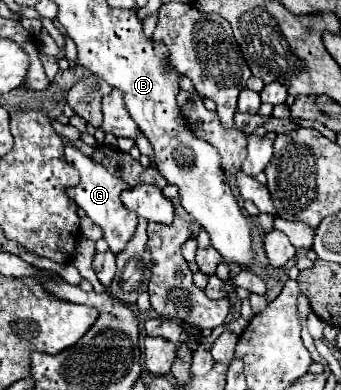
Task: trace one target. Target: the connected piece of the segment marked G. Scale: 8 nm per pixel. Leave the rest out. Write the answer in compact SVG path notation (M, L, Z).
M66 144L64 146L64 158L68 164L72 164L78 172L80 172L80 182L74 188L68 188L68 196L86 212L86 216L98 224L104 230L104 240L108 242L110 250L114 254L122 252L126 242L132 238L134 230L136 230L136 214L128 208L124 208L124 204L120 202L120 192L128 188L128 184L124 184L124 180L112 176L106 168L102 168L102 164L94 162L90 156L82 154L74 144Z

